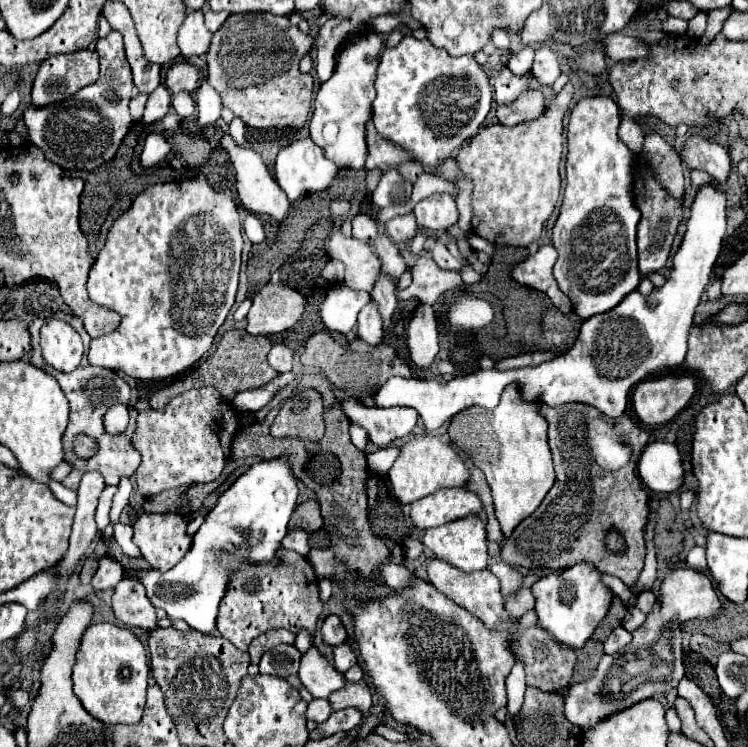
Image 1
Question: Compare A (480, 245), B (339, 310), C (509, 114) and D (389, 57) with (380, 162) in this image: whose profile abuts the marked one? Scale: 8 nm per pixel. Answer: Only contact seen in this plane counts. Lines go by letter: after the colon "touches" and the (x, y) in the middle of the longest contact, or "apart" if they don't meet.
A: apart
B: apart
C: apart
D: touches (391, 140)

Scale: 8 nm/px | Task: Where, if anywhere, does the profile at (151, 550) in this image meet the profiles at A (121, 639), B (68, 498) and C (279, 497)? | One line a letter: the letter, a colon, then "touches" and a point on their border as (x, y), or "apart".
A: apart
B: apart
C: touches (159, 570)

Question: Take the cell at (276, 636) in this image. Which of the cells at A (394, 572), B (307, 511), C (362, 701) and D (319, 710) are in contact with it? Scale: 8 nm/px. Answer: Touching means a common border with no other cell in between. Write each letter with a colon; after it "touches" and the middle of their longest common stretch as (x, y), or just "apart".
A: apart
B: apart
C: apart
D: apart

